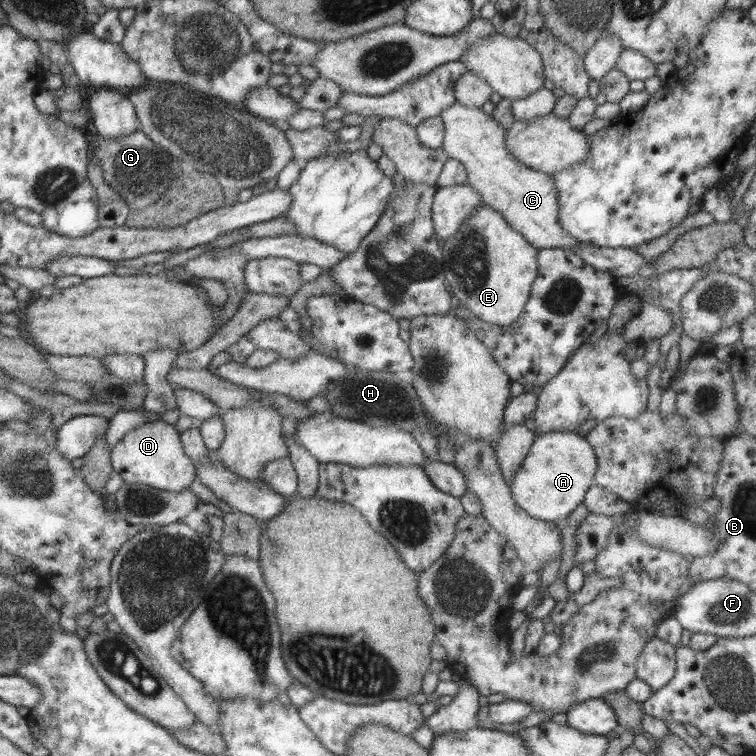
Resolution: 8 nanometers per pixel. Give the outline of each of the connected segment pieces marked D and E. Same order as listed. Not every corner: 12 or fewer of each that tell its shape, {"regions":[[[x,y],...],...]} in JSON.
{"regions":[[[155,420],[110,449],[125,483],[171,493],[195,468],[174,424]],[[483,202],[441,242],[454,304],[509,326],[536,254]]]}

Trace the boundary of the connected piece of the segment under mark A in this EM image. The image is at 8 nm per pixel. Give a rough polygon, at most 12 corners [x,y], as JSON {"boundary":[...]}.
{"boundary":[[536,435],[508,484],[519,509],[559,525],[594,484],[585,436]]}

